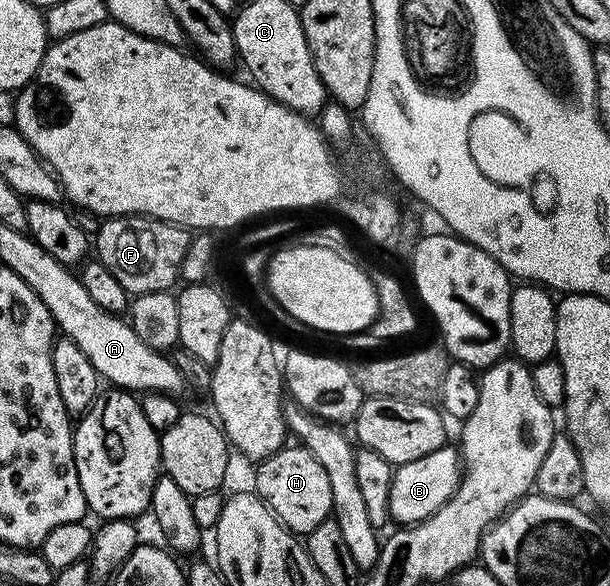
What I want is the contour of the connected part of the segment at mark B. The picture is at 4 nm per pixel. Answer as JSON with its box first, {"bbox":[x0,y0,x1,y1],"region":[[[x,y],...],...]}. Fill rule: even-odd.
{"bbox":[390,445,464,525],"region":[[[447,445],[420,457],[420,461],[408,461],[395,470],[392,489],[390,490],[390,518],[398,525],[423,523],[435,515],[440,508],[454,495],[462,479],[464,468],[459,448]]]}

